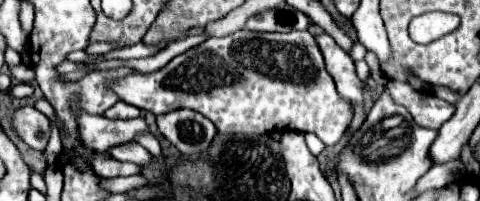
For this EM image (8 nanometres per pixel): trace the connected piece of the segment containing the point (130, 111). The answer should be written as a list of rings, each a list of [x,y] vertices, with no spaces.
[[[118,101],[114,107],[110,107],[104,113],[108,119],[134,119],[140,115],[140,109],[136,109],[134,105],[128,105],[124,101]]]

